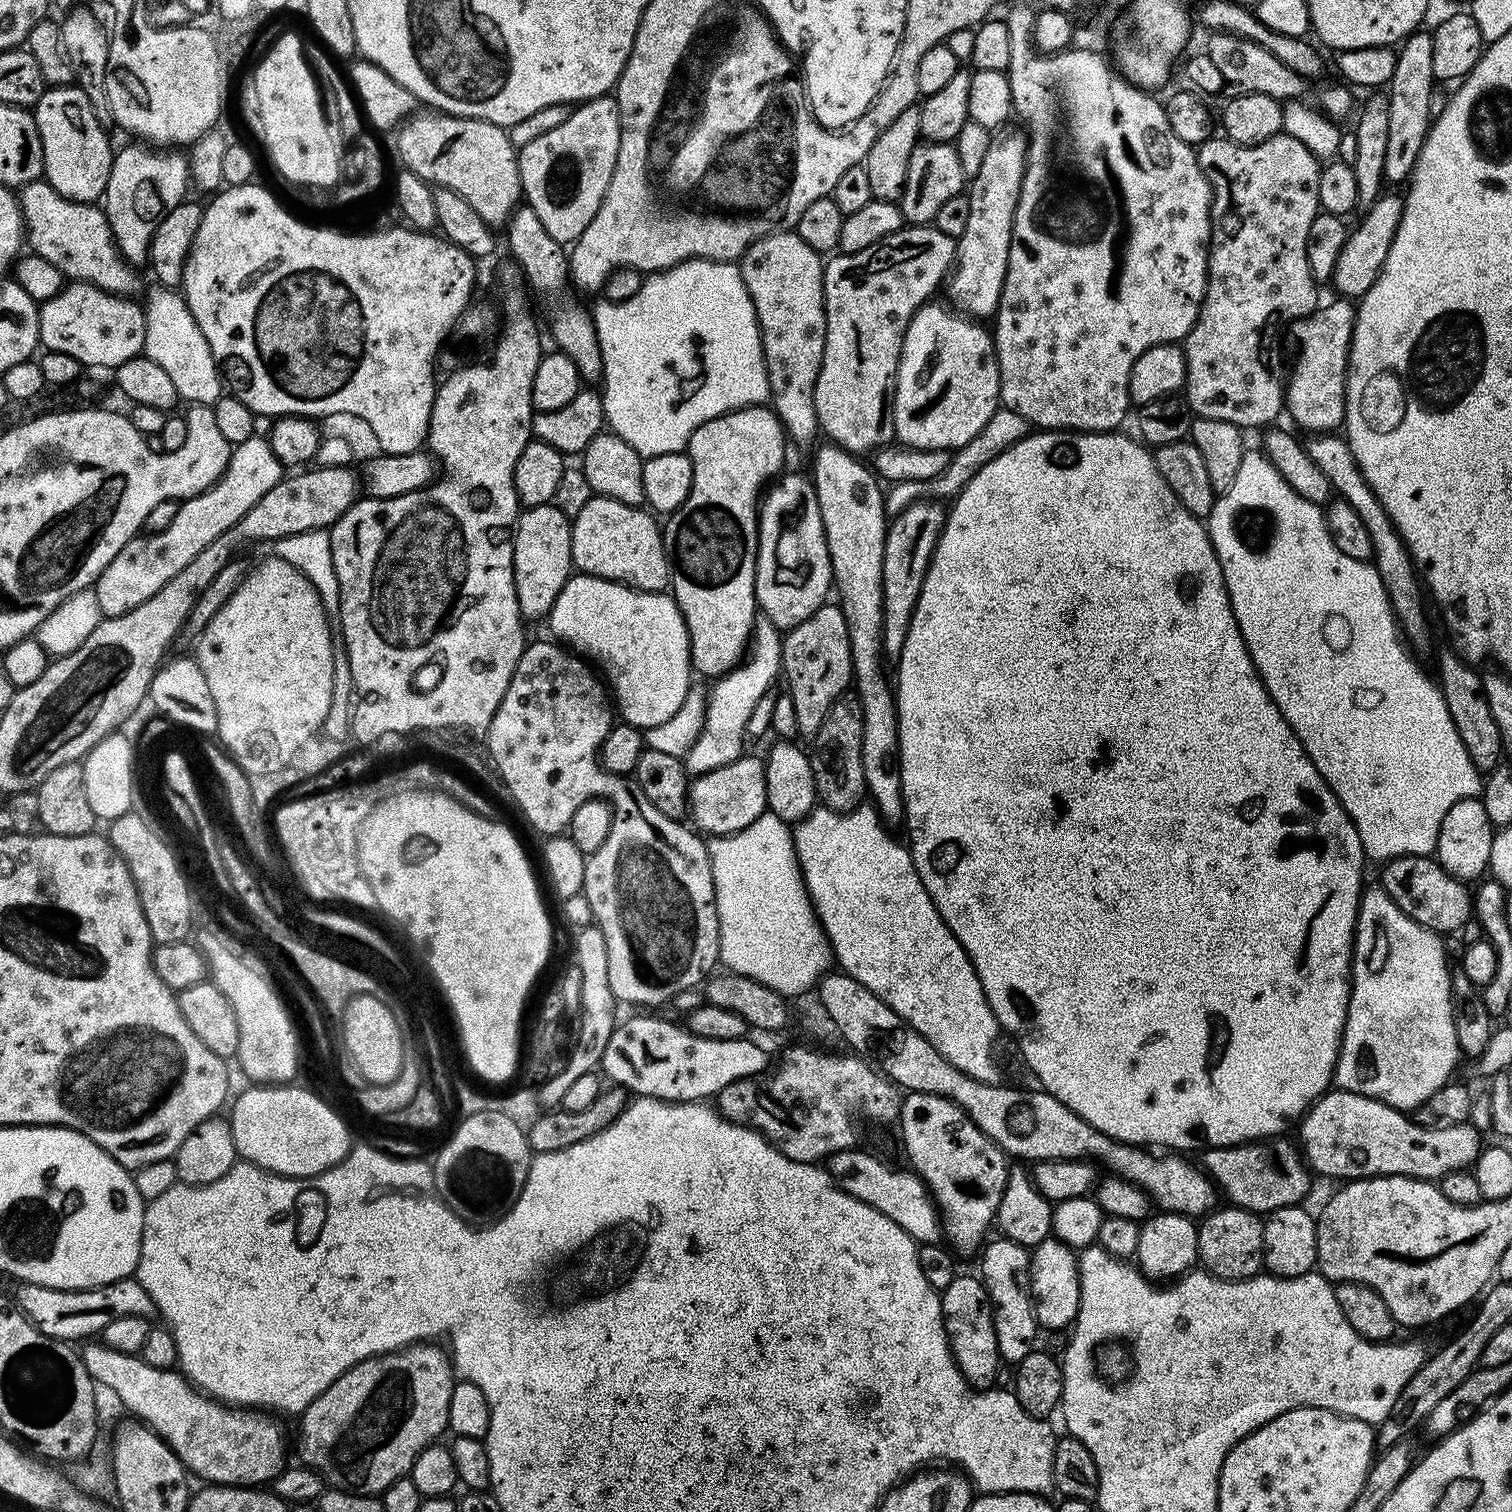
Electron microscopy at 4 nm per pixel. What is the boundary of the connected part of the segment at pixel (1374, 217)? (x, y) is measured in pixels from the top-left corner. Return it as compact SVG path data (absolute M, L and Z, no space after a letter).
M1381 195L1373 204L1367 205L1364 217L1360 225L1349 231L1348 240L1340 248L1340 253L1333 266L1330 279L1336 283L1336 288L1341 297L1359 298L1367 294L1370 286L1378 278L1382 266L1386 262L1386 254L1390 254L1390 246L1394 242L1394 234L1400 225L1400 219L1404 213L1404 196Z

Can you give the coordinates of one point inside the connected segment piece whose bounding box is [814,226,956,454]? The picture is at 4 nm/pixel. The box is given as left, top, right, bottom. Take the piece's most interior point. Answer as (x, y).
(870, 295)

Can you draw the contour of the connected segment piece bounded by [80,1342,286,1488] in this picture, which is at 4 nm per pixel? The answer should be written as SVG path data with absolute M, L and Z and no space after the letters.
M88 1342L81 1349L83 1365L92 1380L103 1389L108 1388L119 1402L141 1423L145 1423L162 1437L175 1456L190 1471L204 1479L205 1483L219 1487L259 1487L275 1480L285 1469L286 1444L284 1430L276 1426L275 1415L255 1409L235 1409L205 1396L175 1369L150 1366L135 1353L114 1350L102 1342Z

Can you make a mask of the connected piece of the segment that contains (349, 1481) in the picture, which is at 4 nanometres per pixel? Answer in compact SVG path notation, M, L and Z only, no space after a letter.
M432 1342L409 1344L408 1347L401 1348L398 1352L387 1352L384 1356L371 1356L362 1362L358 1362L353 1368L343 1372L326 1391L318 1394L318 1398L314 1398L314 1402L310 1402L308 1409L299 1417L299 1463L303 1467L311 1468L316 1473L319 1473L333 1488L341 1488L344 1492L361 1492L363 1496L383 1494L390 1485L405 1479L411 1473L412 1463L416 1461L418 1454L422 1454L422 1450L433 1447L439 1441L436 1439L443 1432L447 1433L449 1431L448 1416L454 1410L454 1404L452 1404L452 1380L454 1381L454 1373L452 1371L452 1361L449 1353L443 1347L437 1346Z

